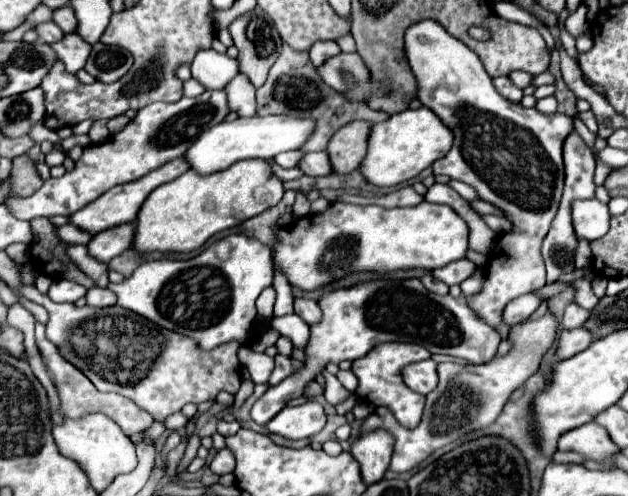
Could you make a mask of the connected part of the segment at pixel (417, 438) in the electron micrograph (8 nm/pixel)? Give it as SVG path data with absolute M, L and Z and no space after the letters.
M551 310L537 320L527 320L519 326L513 326L509 332L509 342L513 344L513 350L507 356L495 358L493 362L487 364L463 364L463 366L453 366L453 362L439 364L439 384L427 396L421 424L415 430L405 430L403 426L399 426L387 408L375 408L375 412L363 420L361 434L375 430L391 432L395 438L391 470L409 472L445 444L459 442L465 434L493 424L501 414L503 406L507 404L509 396L529 376L533 376L539 370L541 358L553 346L555 338L557 338L557 316Z

